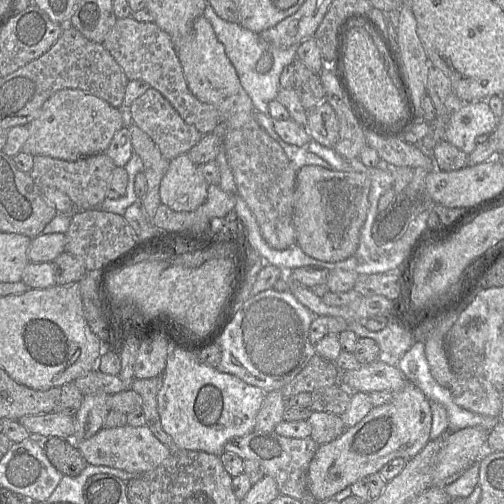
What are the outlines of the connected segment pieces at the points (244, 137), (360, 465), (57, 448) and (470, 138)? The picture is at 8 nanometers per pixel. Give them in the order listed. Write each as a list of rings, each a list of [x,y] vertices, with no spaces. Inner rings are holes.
[[[204,15],[195,19],[190,40],[177,47],[176,54],[189,90],[200,101],[213,105],[221,116],[221,122],[227,126],[225,149],[228,163],[238,192],[254,214],[262,237],[277,250],[296,244],[293,214],[297,171],[281,145],[255,120],[252,100]]]
[[[410,382],[392,395],[388,403],[373,407],[360,422],[346,428],[338,438],[319,445],[307,477],[308,488],[317,502],[333,498],[360,478],[379,472],[395,458],[411,459],[428,443],[432,427],[429,399]]]
[[[50,437],[43,446],[51,464],[64,476],[76,477],[88,465],[71,439]]]
[[[487,101],[464,103],[452,114],[445,133],[445,140],[469,155],[478,143],[485,141],[496,129],[497,123],[498,118],[490,109]]]

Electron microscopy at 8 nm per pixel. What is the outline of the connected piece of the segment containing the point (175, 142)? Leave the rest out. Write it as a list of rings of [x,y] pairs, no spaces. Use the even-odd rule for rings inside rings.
[[[150,87],[130,106],[132,123],[144,131],[157,145],[161,154],[168,161],[186,154],[195,146],[203,135],[192,125],[187,124],[170,102],[157,90]]]

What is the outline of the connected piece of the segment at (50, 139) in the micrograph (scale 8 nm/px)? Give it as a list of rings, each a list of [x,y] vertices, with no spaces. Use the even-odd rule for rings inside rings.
[[[62,89],[42,106],[38,116],[28,125],[29,137],[22,152],[65,161],[105,153],[114,134],[123,127],[120,110],[105,100],[80,89]]]

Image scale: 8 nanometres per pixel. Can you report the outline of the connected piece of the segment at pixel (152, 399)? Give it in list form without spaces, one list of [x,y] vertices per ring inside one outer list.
[[[163,375],[149,379],[134,379],[131,389],[140,395],[142,410],[145,415],[146,426],[153,435],[170,451],[175,452],[178,448],[162,428],[161,419],[157,408],[157,394],[162,387]]]

